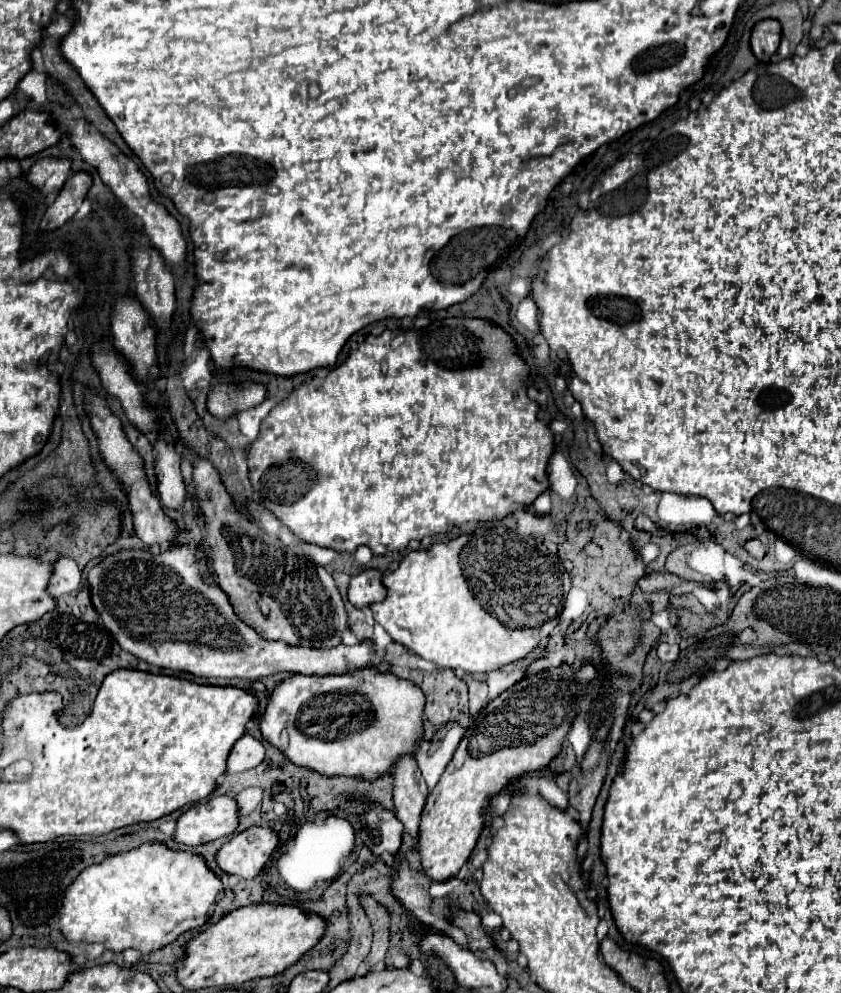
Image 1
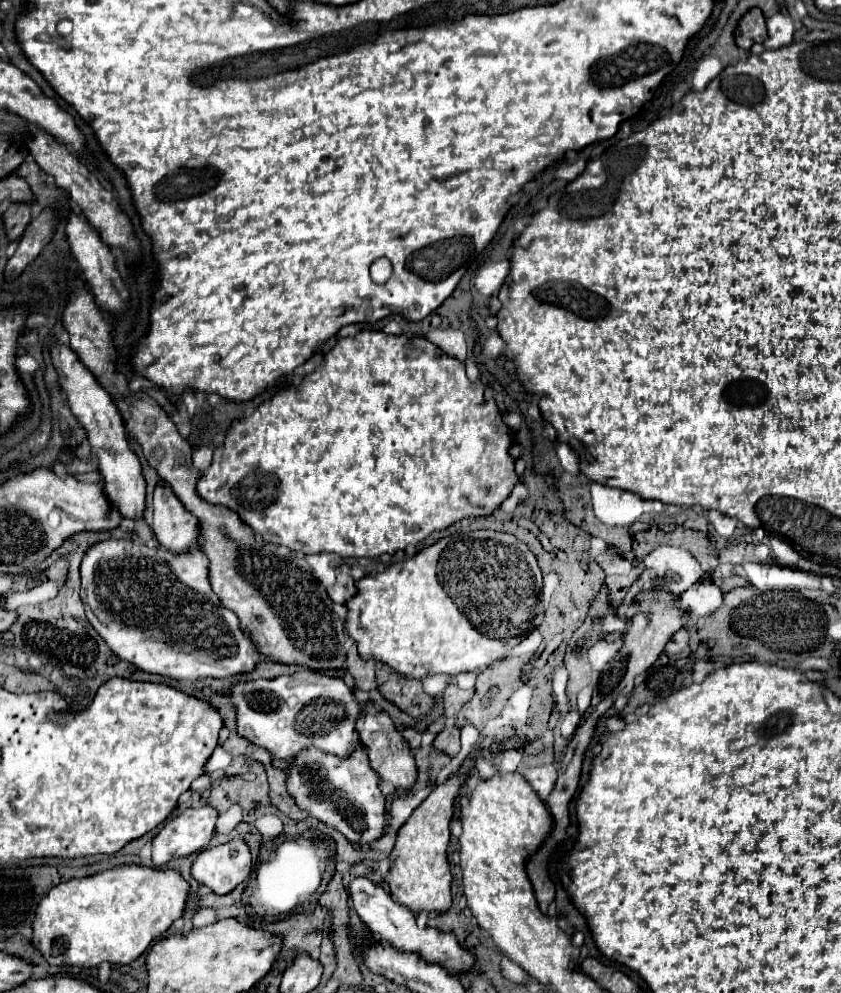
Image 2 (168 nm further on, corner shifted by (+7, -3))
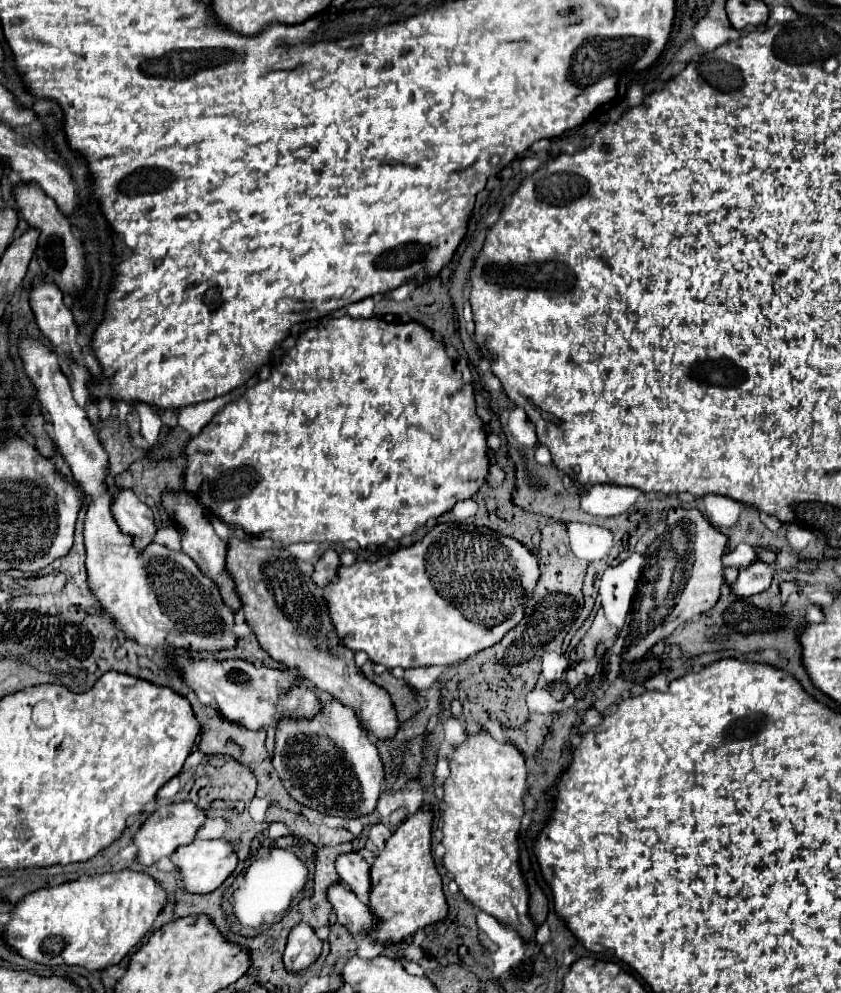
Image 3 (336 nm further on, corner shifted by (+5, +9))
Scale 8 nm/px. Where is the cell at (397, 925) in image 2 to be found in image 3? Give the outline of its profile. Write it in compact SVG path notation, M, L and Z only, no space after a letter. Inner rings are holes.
M355 851L339 855L335 861L337 873L339 877L345 881L345 885L361 899L365 901L367 893L369 893L369 863Z

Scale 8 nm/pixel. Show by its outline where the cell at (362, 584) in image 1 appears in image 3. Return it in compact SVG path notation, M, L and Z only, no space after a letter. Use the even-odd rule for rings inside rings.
M327 549L313 565L313 583L325 587L329 581L337 577L339 567L339 555L333 549Z

